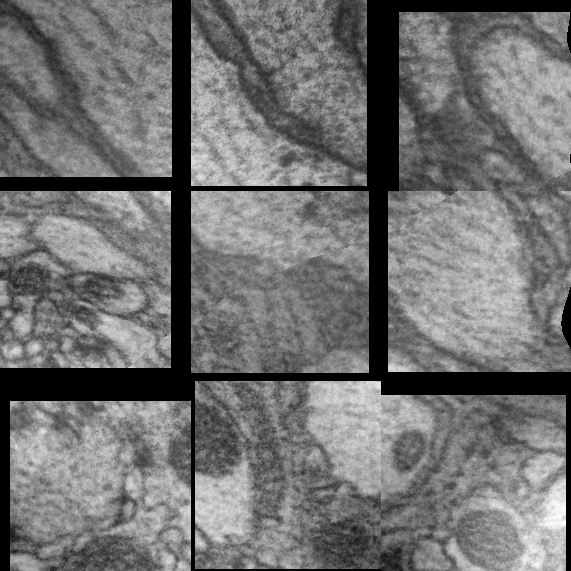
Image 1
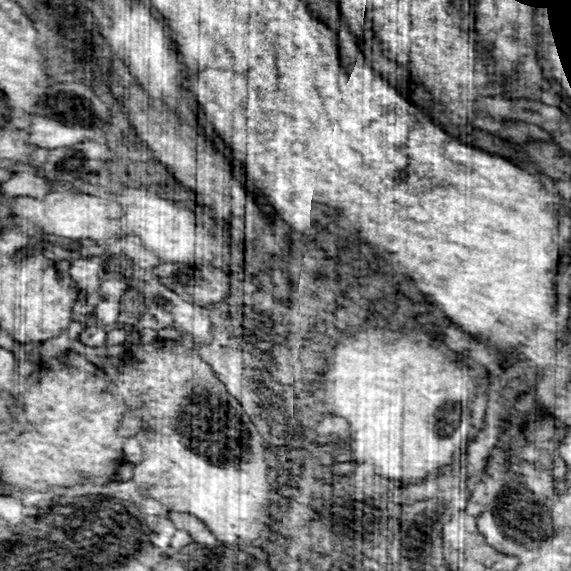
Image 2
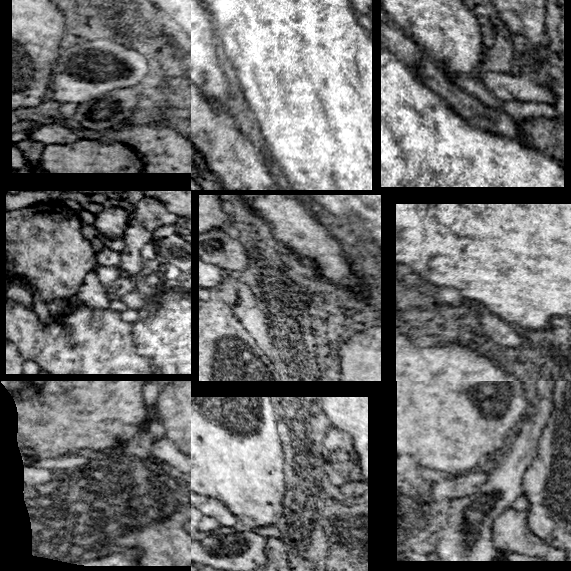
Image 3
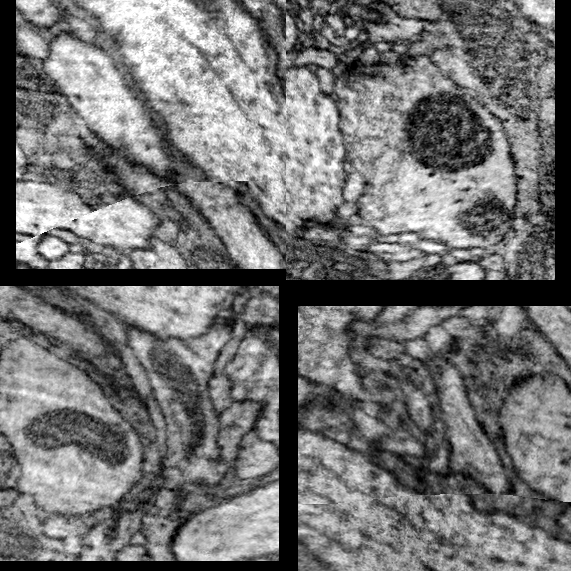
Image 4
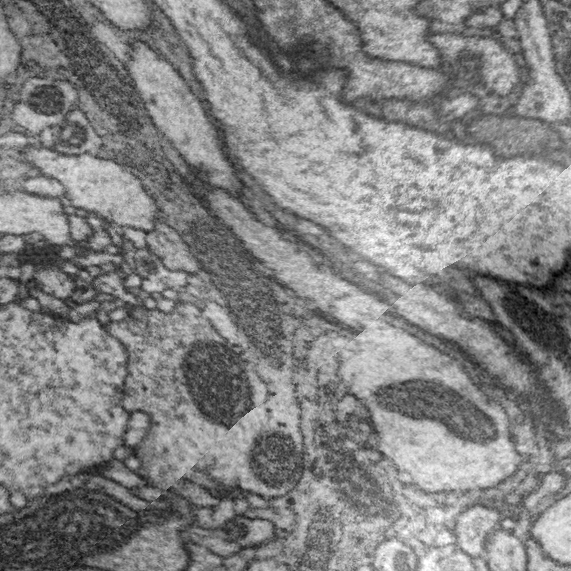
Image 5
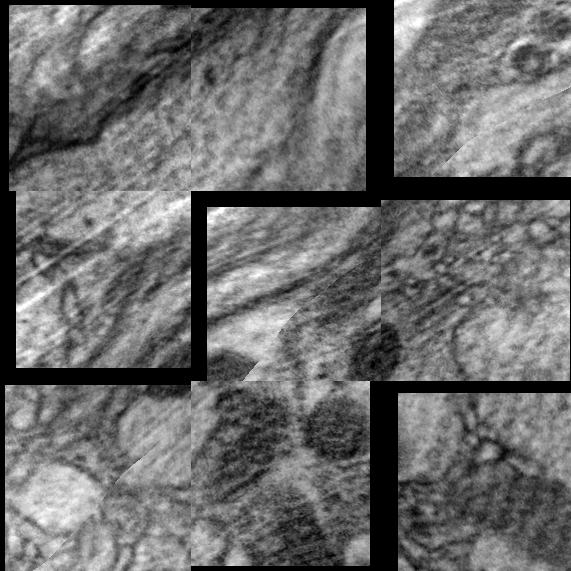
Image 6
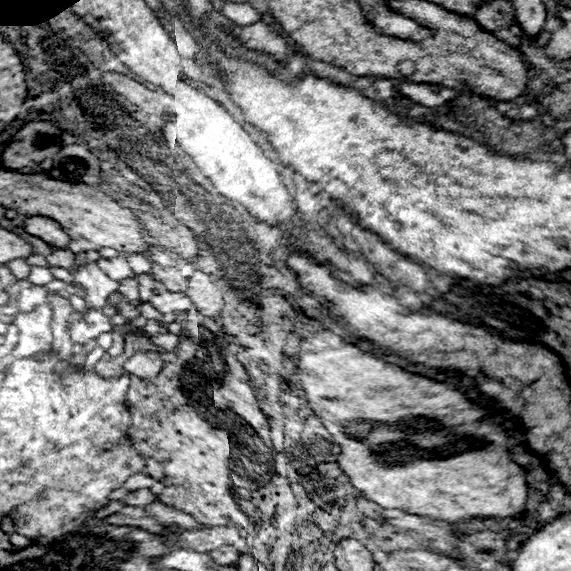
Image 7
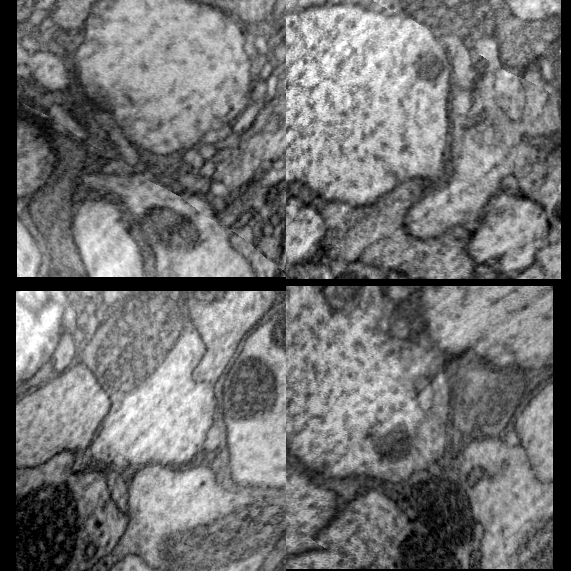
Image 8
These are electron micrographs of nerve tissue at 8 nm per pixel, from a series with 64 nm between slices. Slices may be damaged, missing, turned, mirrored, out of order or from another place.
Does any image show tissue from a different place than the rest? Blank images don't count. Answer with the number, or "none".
8

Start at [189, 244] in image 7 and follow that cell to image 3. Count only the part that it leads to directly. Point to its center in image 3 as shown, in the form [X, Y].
[218, 249]

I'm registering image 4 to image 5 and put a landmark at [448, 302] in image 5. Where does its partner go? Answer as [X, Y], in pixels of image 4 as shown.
[88, 330]

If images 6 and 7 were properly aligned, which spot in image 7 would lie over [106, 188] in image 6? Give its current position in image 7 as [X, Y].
[479, 197]

